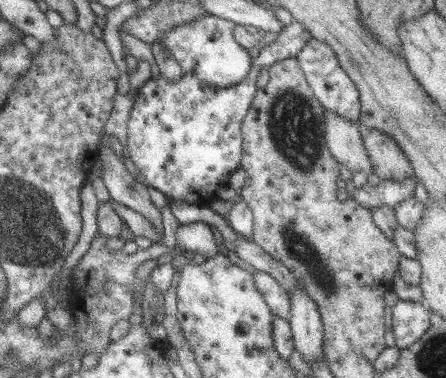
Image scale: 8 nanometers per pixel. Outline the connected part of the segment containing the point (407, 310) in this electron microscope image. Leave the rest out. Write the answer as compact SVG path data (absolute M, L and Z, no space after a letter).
M398 300L392 307L391 330L395 346L409 347L427 331L430 321L430 310L411 301Z

